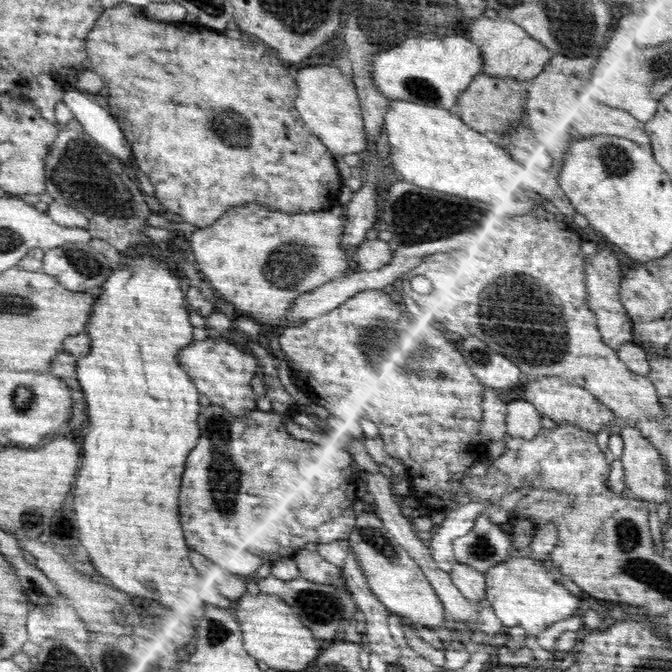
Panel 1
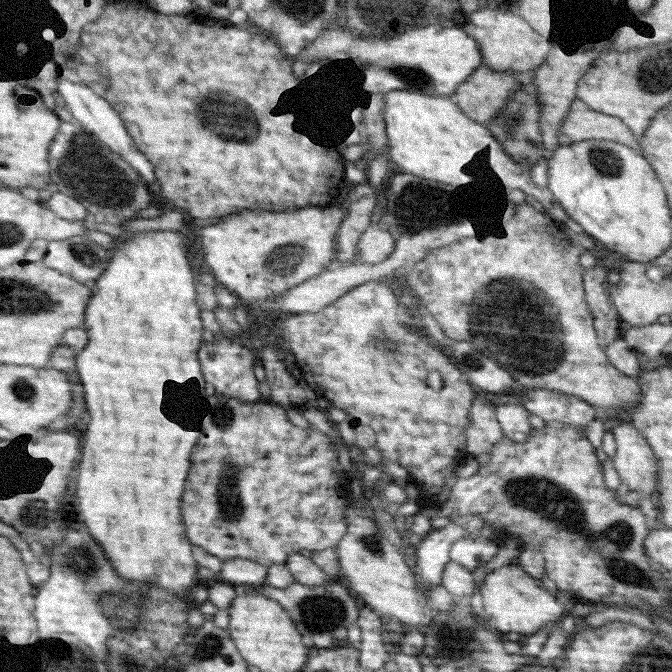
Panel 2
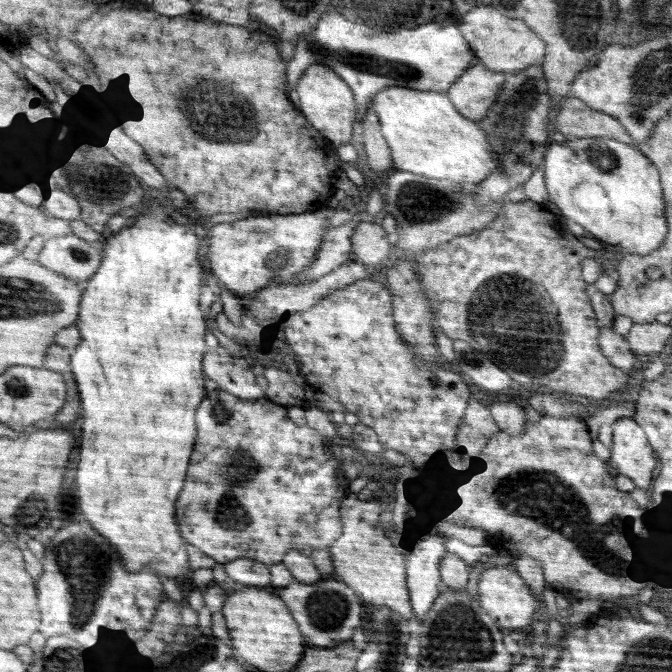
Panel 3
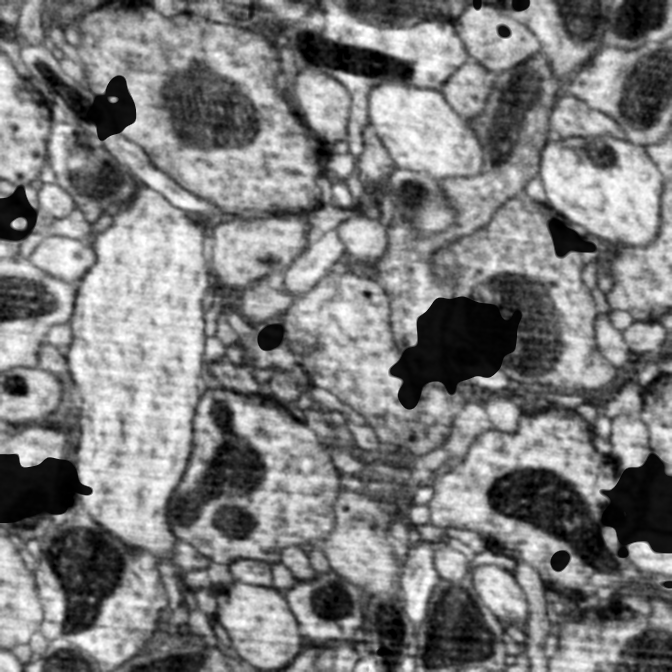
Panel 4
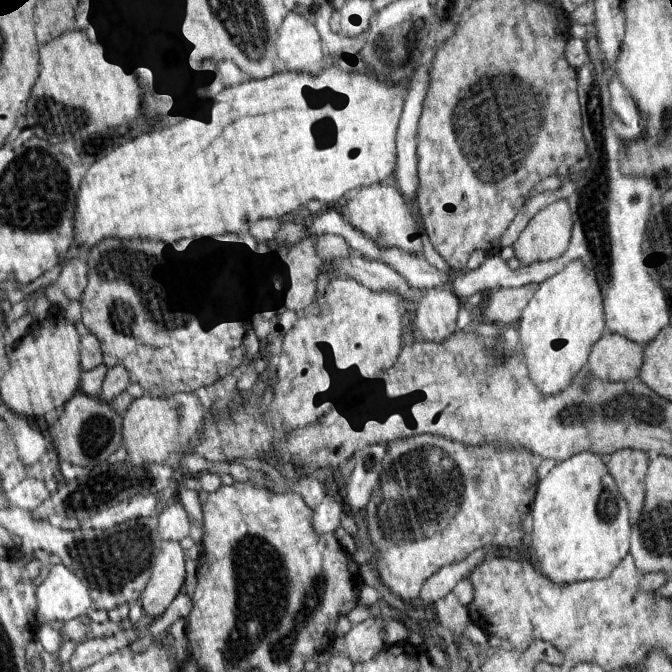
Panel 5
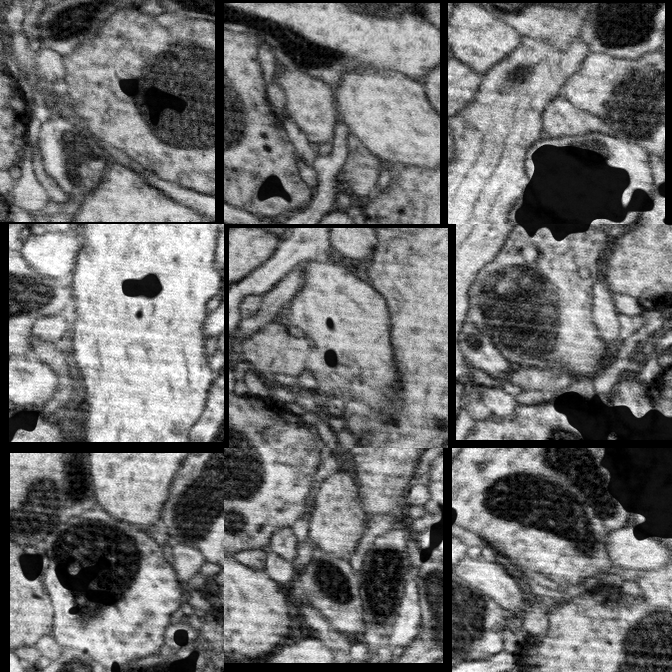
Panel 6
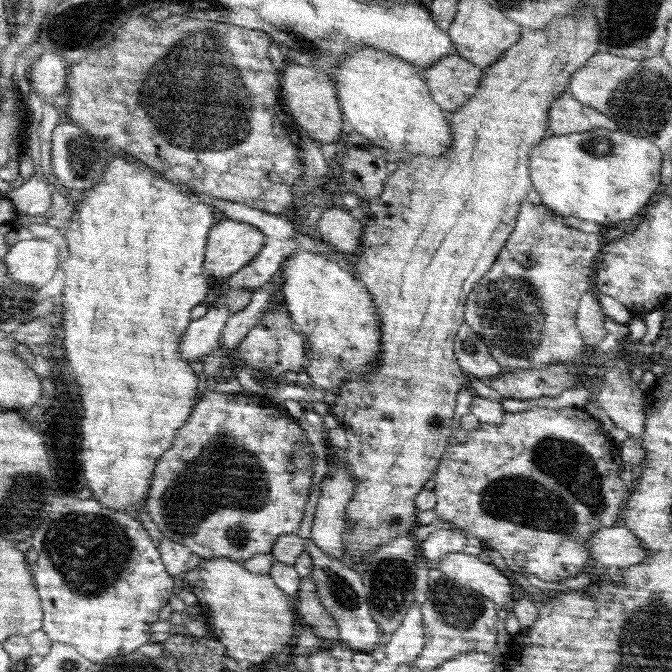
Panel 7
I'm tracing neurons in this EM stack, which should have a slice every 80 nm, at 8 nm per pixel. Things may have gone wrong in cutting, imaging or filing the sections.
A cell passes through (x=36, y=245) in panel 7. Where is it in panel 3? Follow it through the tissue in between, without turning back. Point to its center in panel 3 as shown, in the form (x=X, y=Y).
(x=70, y=255)

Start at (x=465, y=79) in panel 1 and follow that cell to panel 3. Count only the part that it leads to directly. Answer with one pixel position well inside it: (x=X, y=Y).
(x=433, y=58)

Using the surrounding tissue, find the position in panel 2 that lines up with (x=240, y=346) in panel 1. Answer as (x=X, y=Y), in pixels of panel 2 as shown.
(x=245, y=339)

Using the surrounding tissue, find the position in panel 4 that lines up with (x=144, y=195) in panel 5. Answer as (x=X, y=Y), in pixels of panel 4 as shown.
(x=132, y=459)

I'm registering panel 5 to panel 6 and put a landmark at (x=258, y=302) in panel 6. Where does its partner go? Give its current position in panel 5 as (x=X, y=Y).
(x=339, y=245)

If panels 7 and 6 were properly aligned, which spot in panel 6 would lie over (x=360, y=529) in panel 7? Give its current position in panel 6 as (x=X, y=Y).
(x=354, y=520)

